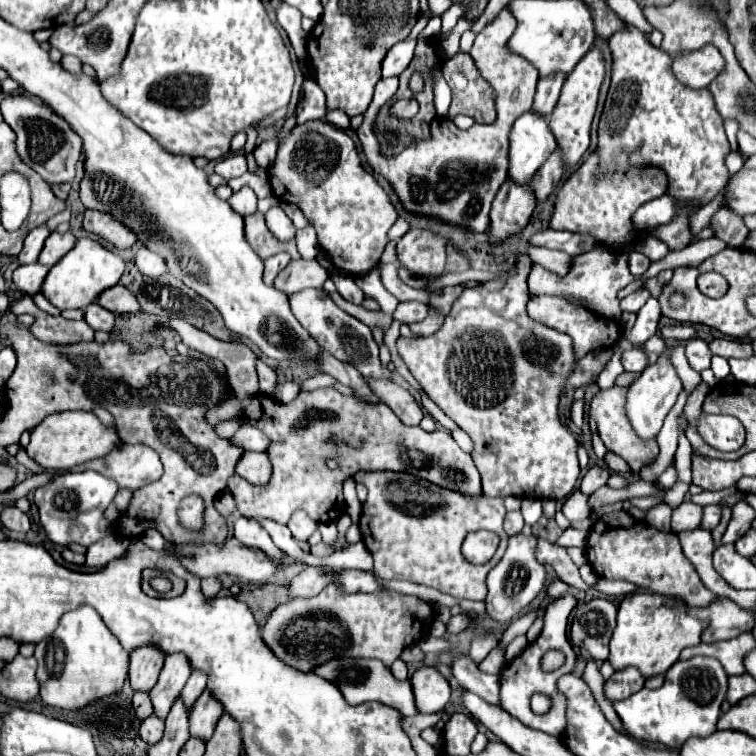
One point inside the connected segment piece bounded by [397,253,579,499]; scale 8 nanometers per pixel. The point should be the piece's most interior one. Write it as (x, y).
(498, 374)

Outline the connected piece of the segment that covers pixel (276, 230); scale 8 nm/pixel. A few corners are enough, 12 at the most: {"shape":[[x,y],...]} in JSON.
{"shape":[[279,205],[265,213],[269,231],[277,239],[295,237],[291,219]]}

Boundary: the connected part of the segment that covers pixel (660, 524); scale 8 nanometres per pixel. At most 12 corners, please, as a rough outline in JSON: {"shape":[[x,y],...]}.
{"shape":[[669,505],[647,511],[645,521],[657,529],[671,531]]}

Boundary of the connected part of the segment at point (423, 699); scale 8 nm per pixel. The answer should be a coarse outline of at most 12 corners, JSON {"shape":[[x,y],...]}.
{"shape":[[435,667],[411,675],[415,707],[439,713],[451,686]]}

